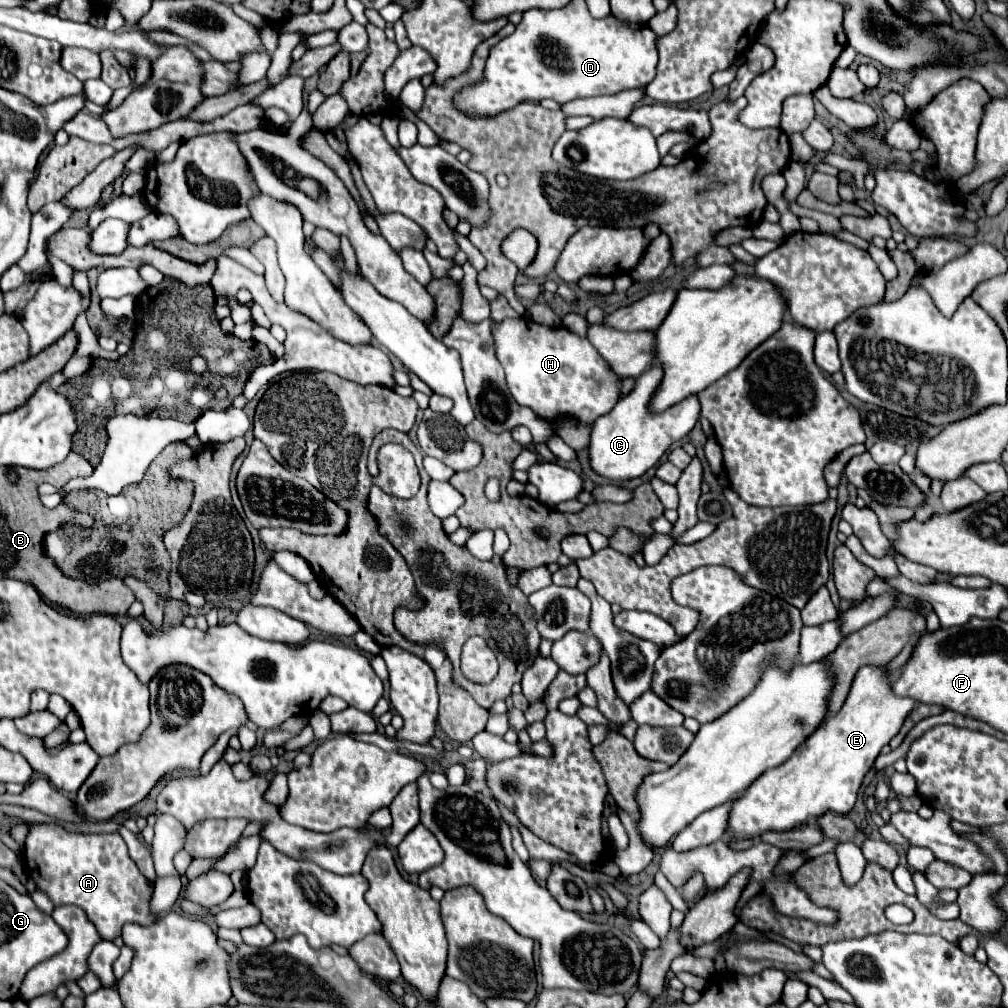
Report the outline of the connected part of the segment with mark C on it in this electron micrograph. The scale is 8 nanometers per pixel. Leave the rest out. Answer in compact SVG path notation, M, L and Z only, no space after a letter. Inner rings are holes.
M649 368L637 378L637 384L629 396L619 400L615 408L603 416L599 416L593 422L591 428L591 442L589 442L589 464L593 472L599 476L613 480L613 482L625 482L643 476L649 468L653 468L659 458L669 450L671 444L683 440L699 420L699 402L697 396L685 398L681 404L675 404L667 408L661 414L651 414L647 404L659 384L663 372L659 368Z

